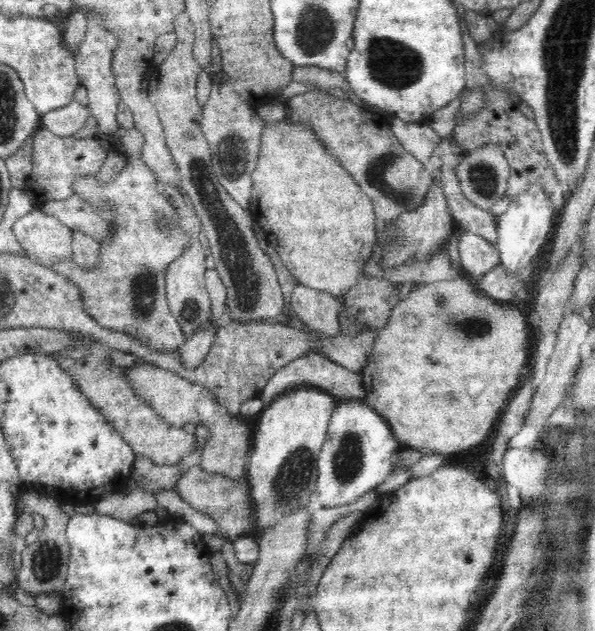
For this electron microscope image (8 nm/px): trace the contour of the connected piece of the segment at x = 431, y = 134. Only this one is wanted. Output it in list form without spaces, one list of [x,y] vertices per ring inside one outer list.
[[[397,117],[388,118],[388,123],[391,132],[395,133],[405,150],[415,156],[421,164],[428,166],[431,154],[440,146],[442,138],[439,134],[428,124],[406,123]]]

